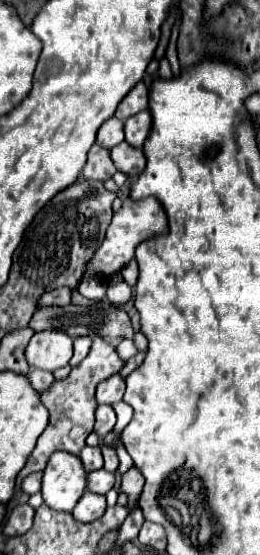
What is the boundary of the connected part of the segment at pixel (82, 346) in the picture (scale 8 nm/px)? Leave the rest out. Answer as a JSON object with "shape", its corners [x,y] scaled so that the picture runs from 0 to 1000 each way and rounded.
{"shape":[[[327,604],[327,607],[296,607],[296,611],[288,611],[288,640],[281,640],[273,650],[265,650],[273,661],[304,658],[304,654],[335,643],[342,625],[350,625],[350,607],[342,607],[342,604]]]}

